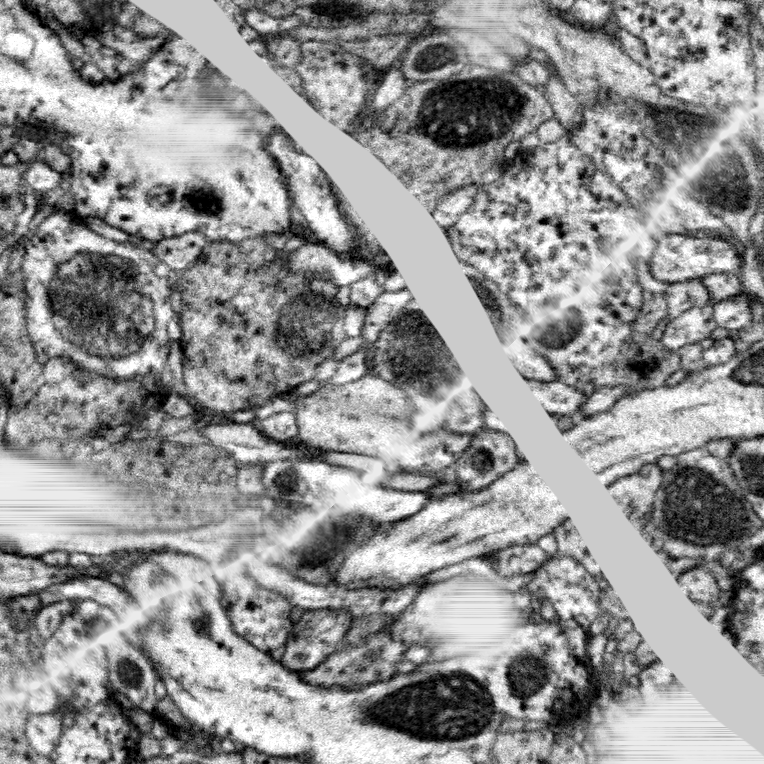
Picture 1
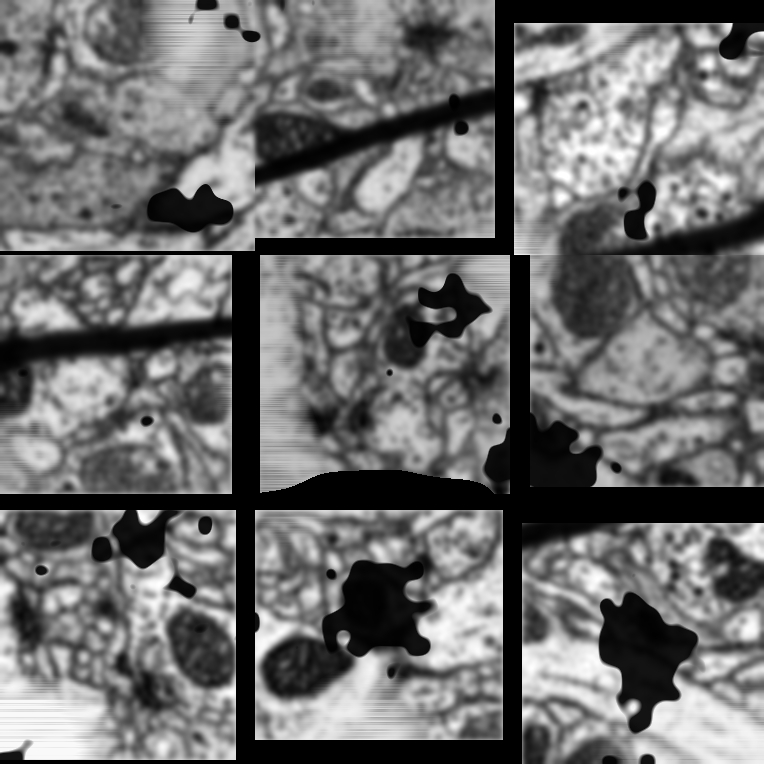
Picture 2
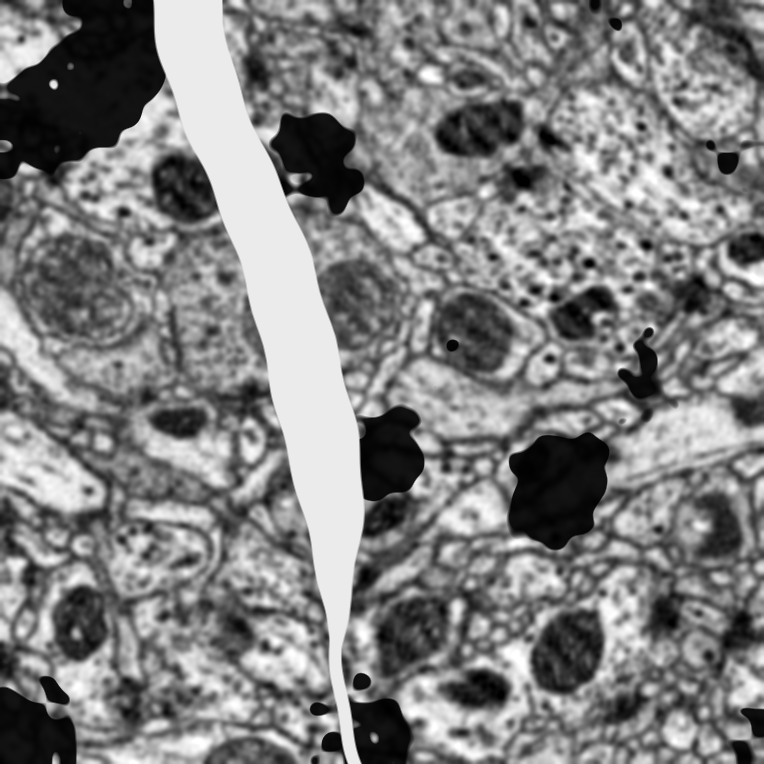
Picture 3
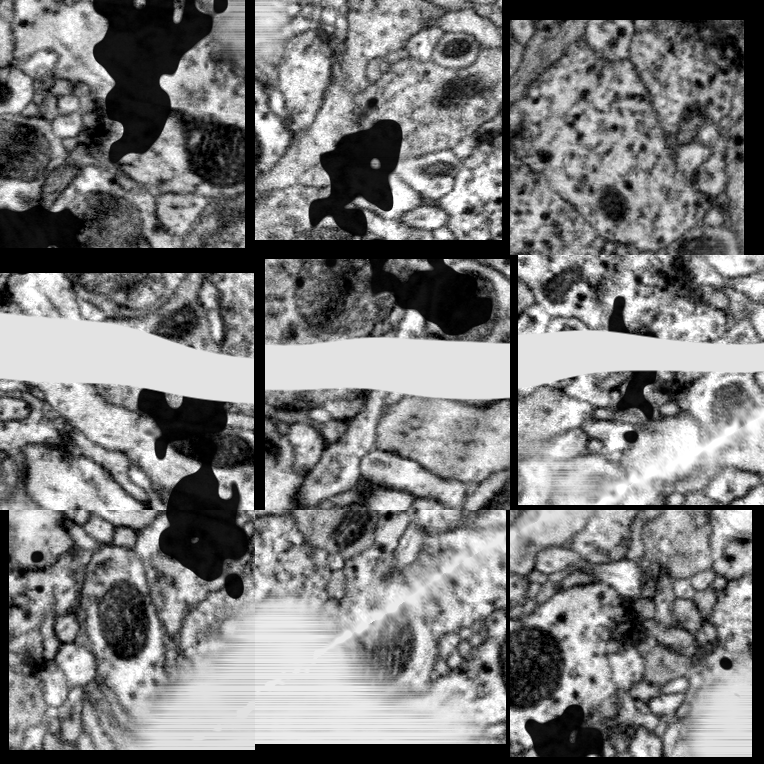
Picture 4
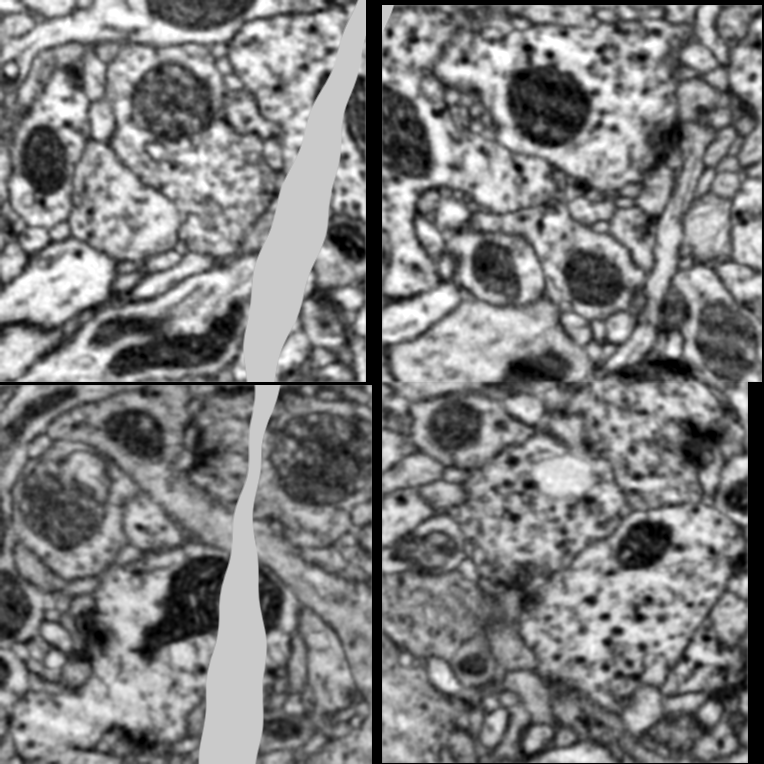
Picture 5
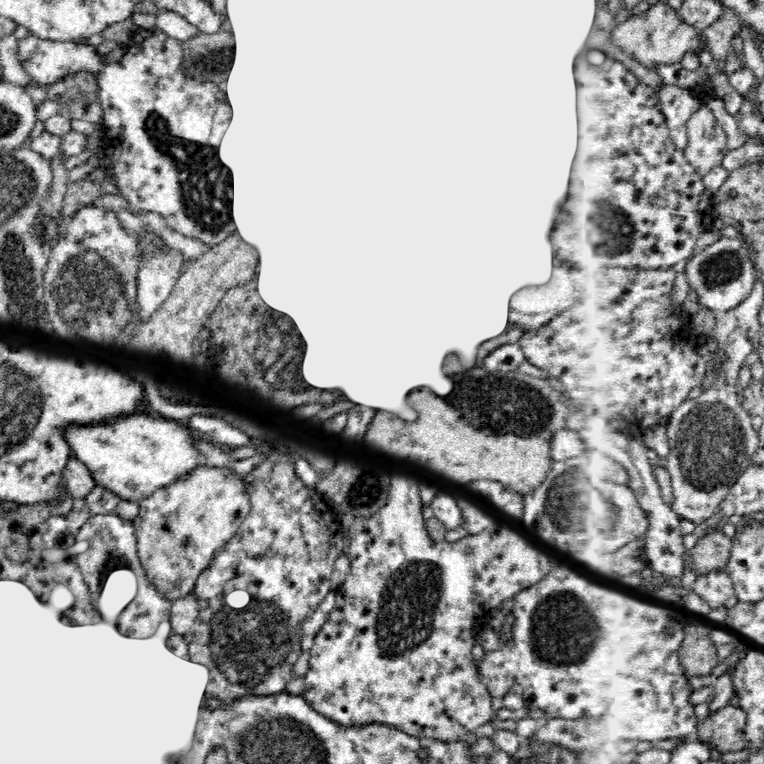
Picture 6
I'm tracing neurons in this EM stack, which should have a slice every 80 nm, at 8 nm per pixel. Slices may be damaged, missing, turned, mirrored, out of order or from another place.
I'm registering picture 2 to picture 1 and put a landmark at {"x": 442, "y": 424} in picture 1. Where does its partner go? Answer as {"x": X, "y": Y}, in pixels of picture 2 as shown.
{"x": 564, "y": 366}

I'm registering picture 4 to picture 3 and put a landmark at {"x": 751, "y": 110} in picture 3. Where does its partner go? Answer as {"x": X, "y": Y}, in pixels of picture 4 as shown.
{"x": 729, "y": 98}

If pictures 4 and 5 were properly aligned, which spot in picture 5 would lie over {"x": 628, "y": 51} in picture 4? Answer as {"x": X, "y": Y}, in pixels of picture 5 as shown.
{"x": 659, "y": 684}

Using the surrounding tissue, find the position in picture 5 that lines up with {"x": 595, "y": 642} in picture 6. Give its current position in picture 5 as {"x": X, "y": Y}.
{"x": 586, "y": 95}

